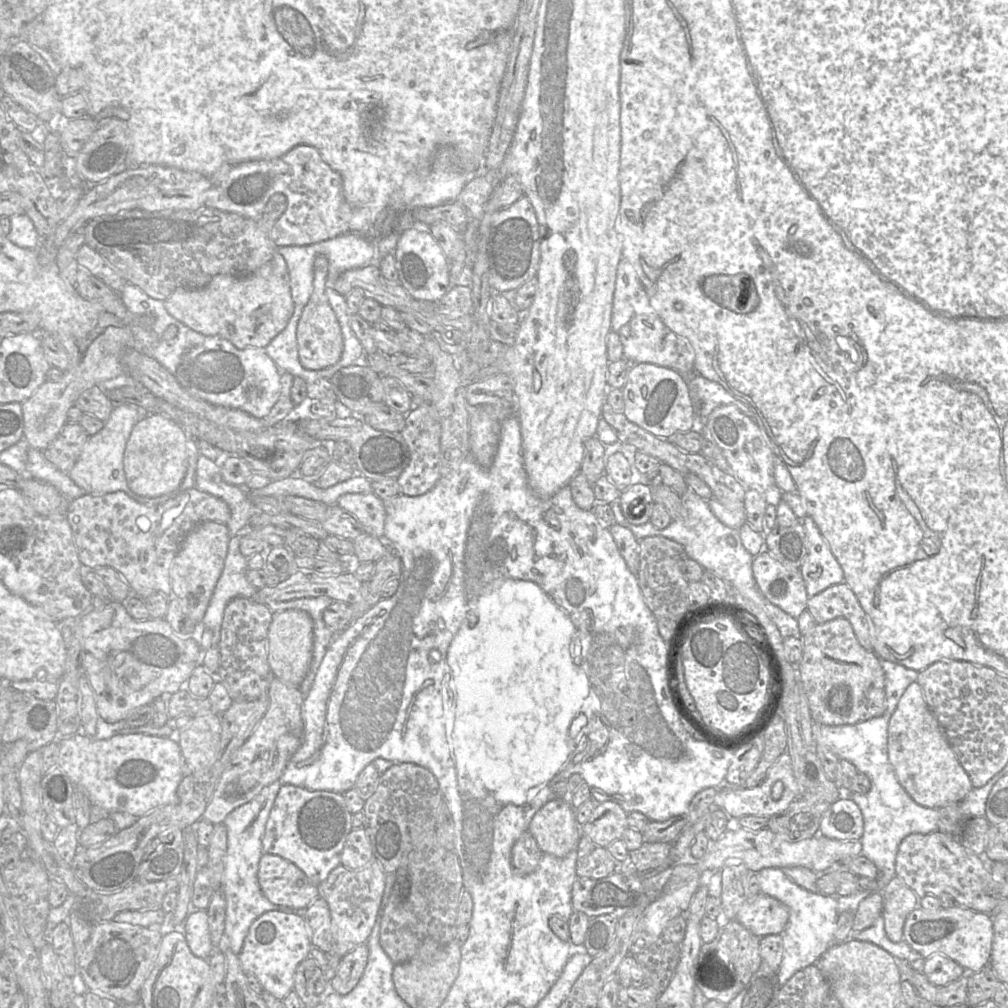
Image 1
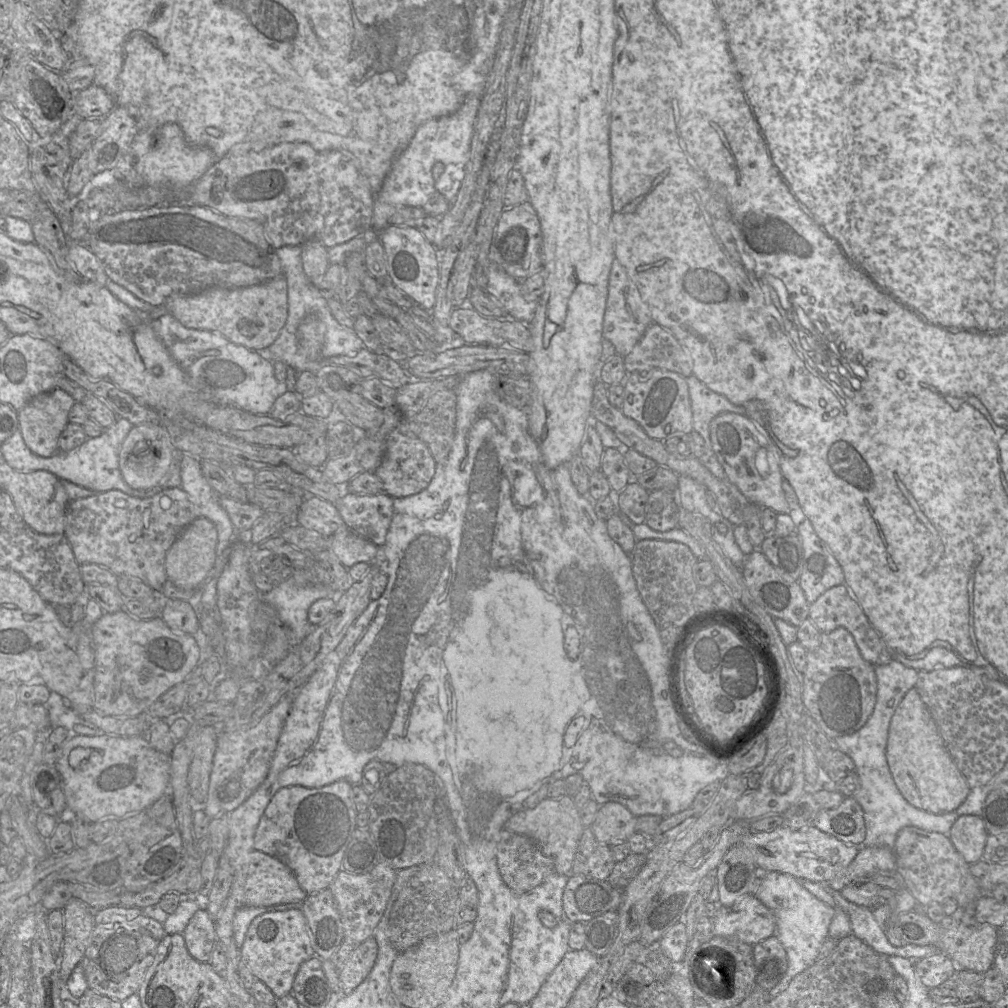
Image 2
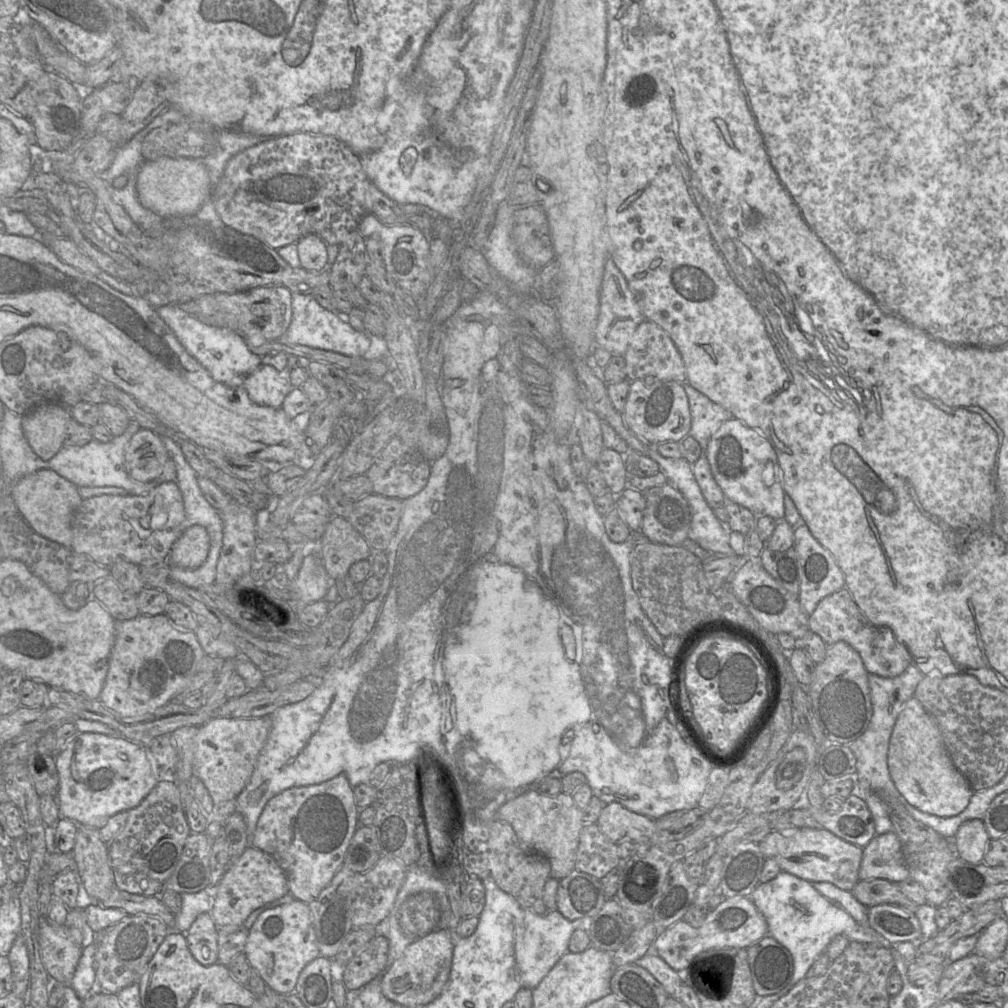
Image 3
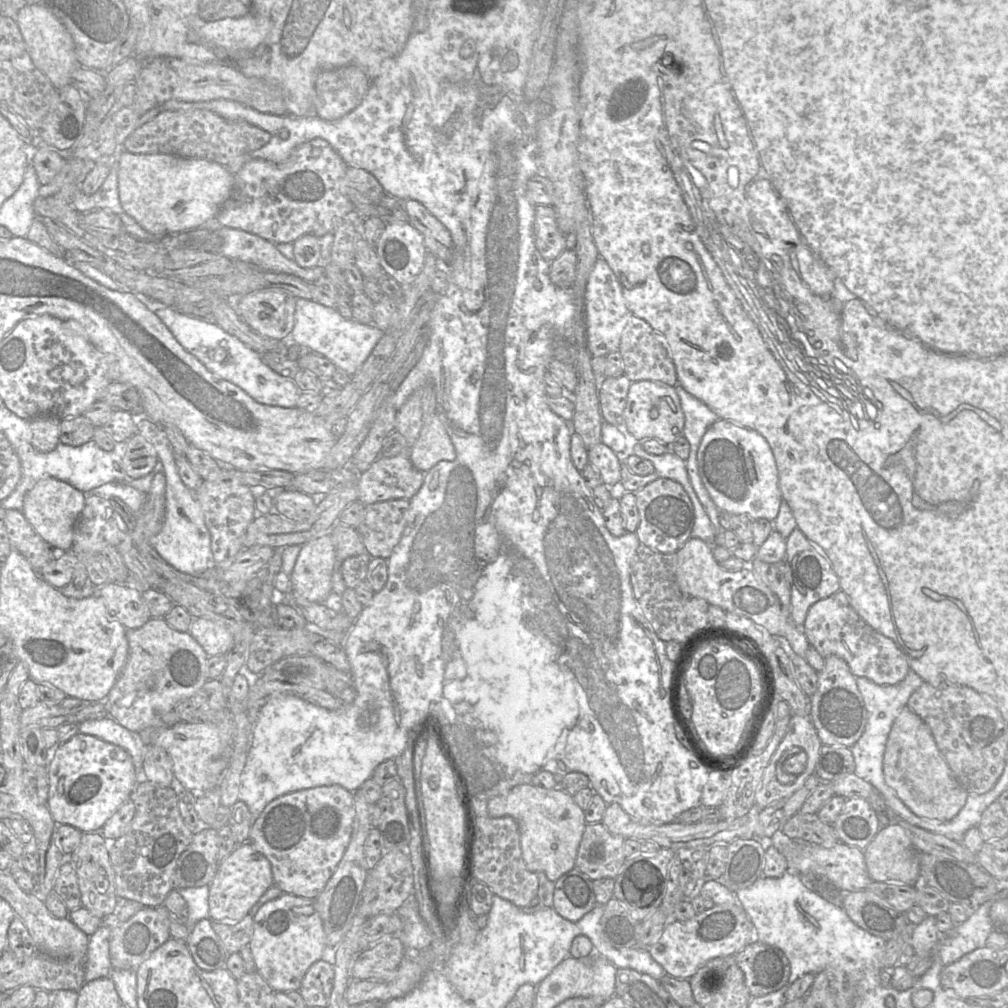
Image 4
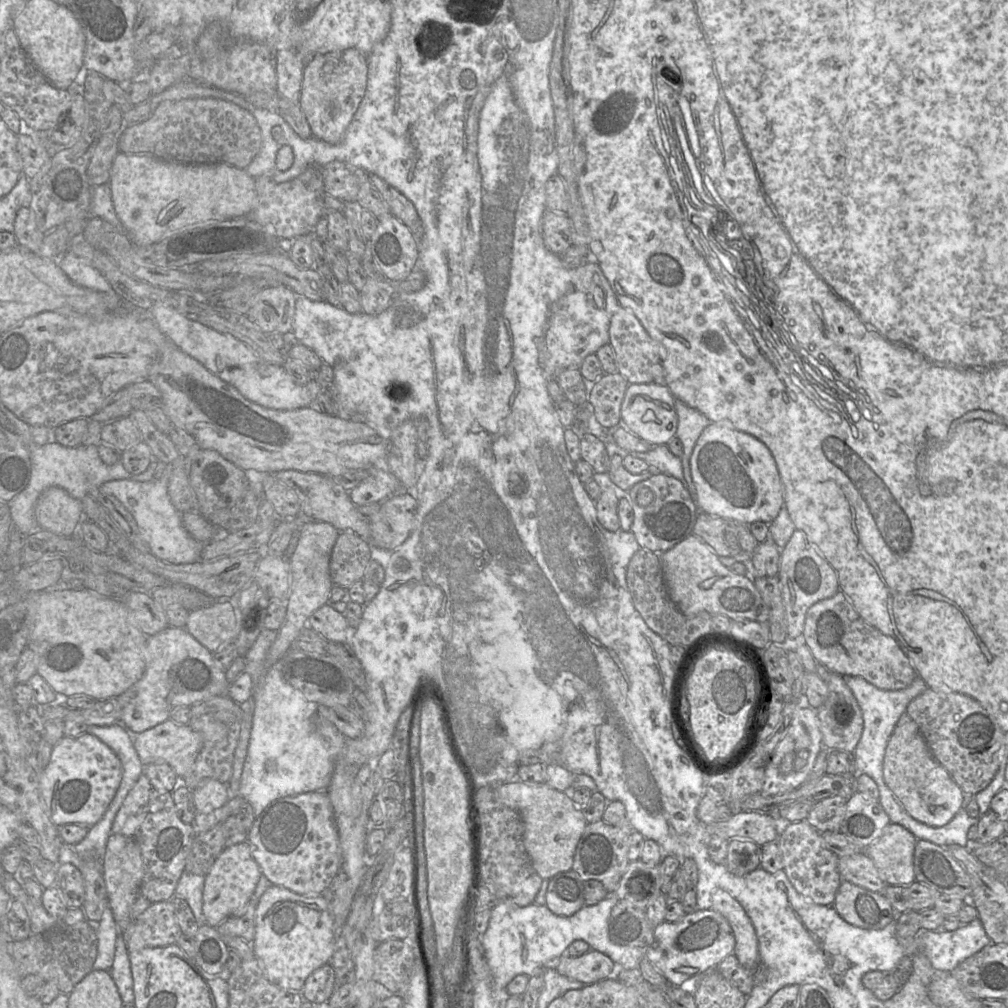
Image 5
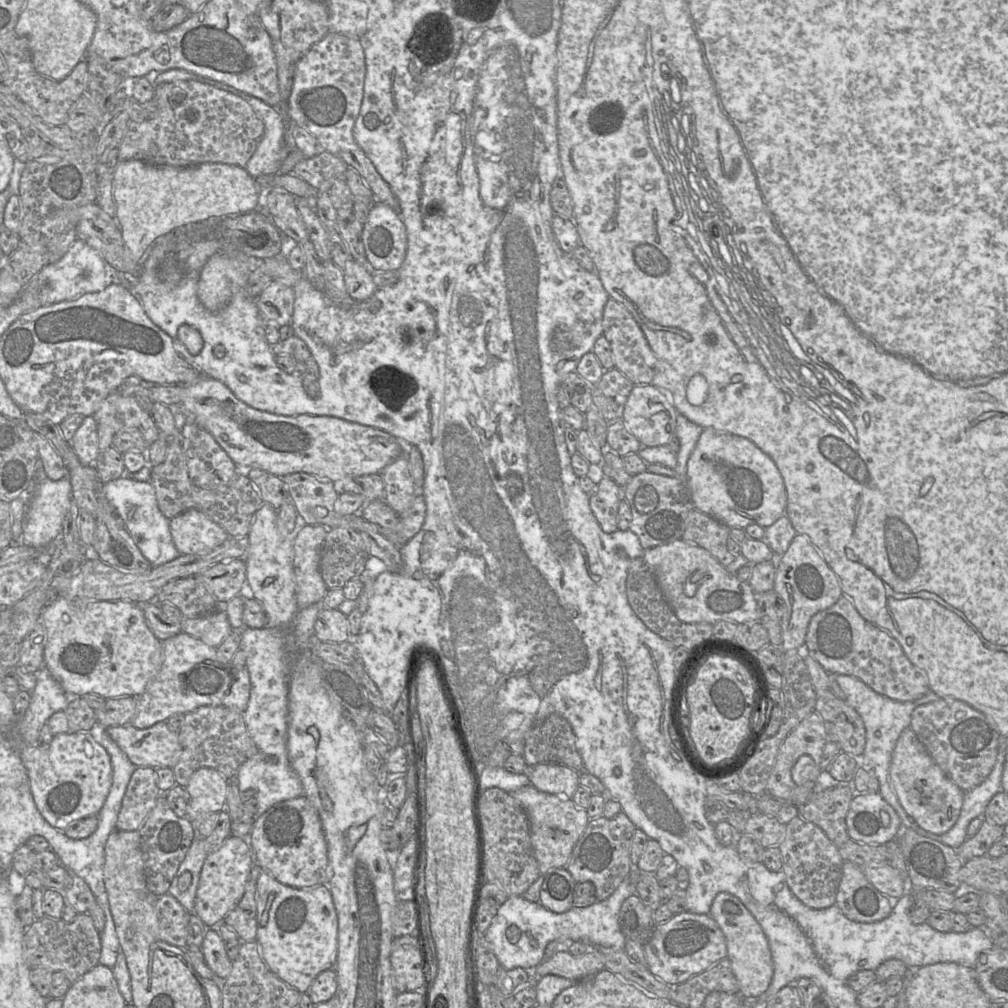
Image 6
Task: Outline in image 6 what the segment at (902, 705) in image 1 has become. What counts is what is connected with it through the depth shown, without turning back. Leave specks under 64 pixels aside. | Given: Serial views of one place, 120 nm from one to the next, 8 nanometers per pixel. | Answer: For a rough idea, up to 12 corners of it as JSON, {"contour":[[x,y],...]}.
{"contour":[[905,728],[892,788],[924,830],[956,823],[964,793]]}

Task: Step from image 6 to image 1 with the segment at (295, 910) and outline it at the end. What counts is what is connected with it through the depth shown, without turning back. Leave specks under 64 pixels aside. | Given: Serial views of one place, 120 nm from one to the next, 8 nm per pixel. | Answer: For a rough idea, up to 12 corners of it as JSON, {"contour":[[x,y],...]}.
{"contour":[[268,911],[238,957],[283,1001],[309,958],[303,917]]}

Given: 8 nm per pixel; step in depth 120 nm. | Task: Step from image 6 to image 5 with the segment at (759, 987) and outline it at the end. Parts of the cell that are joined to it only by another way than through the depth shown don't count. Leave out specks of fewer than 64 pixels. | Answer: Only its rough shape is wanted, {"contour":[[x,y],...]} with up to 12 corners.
{"contour":[[723,889],[712,909],[729,922],[734,955],[747,968],[760,963],[753,923],[742,905]]}

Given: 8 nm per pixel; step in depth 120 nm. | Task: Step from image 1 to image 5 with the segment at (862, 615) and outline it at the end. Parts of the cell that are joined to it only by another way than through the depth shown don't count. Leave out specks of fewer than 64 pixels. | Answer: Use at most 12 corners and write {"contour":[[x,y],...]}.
{"contour":[[841,590],[807,610],[817,663],[885,690],[917,677]]}

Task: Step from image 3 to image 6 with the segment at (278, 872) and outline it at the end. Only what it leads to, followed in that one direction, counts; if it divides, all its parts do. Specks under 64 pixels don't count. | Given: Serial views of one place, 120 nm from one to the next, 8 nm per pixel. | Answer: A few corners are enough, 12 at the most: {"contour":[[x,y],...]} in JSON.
{"contour":[[233,835],[206,856],[196,915],[218,931],[243,897],[252,849]]}

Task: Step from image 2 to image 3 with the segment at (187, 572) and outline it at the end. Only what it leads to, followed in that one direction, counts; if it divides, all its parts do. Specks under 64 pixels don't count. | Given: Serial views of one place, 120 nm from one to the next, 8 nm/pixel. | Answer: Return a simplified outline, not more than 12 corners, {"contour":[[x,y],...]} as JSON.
{"contour":[[201,525],[173,543],[168,562],[196,569],[207,559],[210,538]]}

